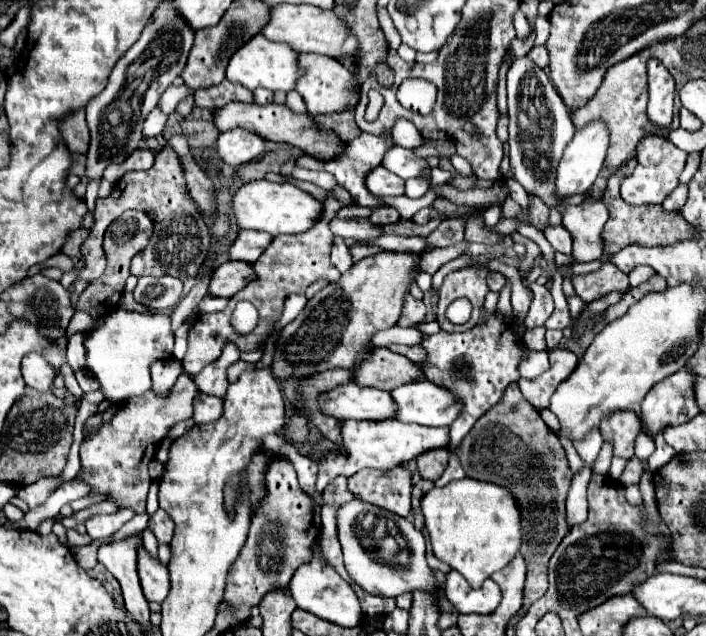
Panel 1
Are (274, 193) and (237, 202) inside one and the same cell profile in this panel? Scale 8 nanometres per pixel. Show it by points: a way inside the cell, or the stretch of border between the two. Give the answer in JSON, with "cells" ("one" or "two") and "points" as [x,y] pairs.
{"cells":"one","points":[[256,195]]}

